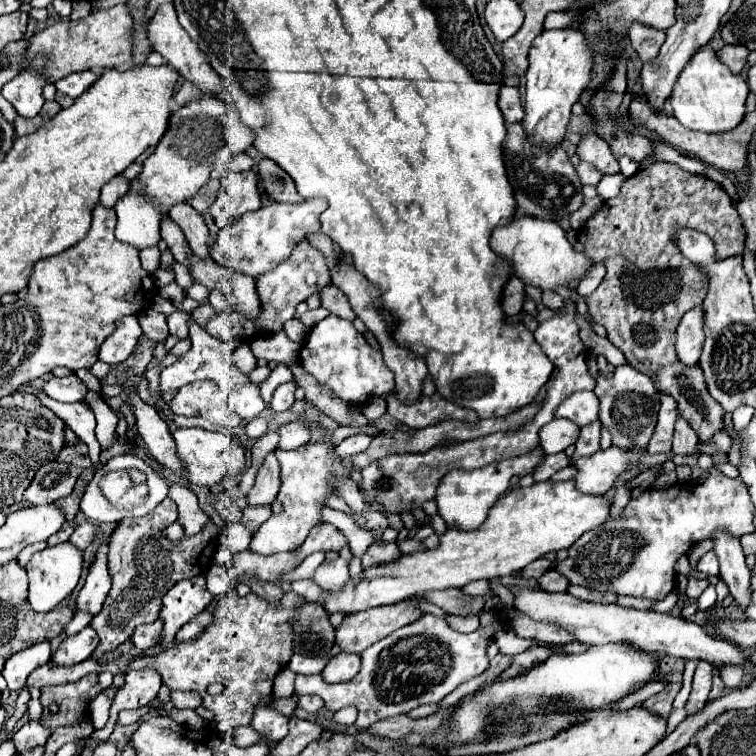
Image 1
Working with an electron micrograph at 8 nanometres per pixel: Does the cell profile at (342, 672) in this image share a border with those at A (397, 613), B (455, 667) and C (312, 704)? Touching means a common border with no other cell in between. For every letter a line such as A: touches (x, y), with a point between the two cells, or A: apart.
A: touches (350, 652)
B: touches (342, 681)
C: apart

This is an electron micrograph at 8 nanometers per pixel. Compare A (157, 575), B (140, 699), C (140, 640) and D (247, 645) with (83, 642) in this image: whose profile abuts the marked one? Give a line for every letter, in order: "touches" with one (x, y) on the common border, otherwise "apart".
A: touches (97, 636)
B: apart
C: apart
D: touches (69, 665)

